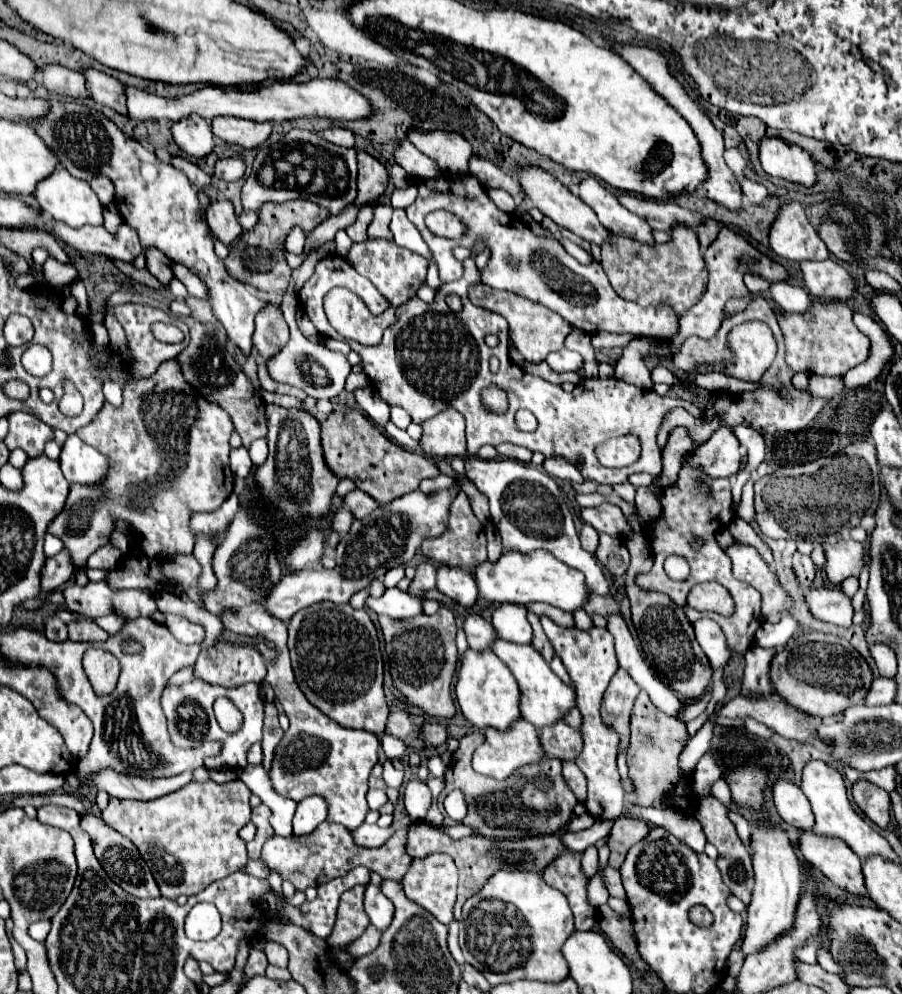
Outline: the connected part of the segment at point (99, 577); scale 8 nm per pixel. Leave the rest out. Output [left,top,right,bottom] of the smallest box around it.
[73,566,108,582]

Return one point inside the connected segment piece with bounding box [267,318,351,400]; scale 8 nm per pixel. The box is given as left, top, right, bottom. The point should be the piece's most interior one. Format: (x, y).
(321, 372)

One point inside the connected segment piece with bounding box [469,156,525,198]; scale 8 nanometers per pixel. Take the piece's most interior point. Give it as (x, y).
(489, 176)

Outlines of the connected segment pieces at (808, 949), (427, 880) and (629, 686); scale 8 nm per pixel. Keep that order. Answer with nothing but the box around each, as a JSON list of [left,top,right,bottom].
[[795,938,821,964],[405,854,457,924],[601,670,639,748]]

